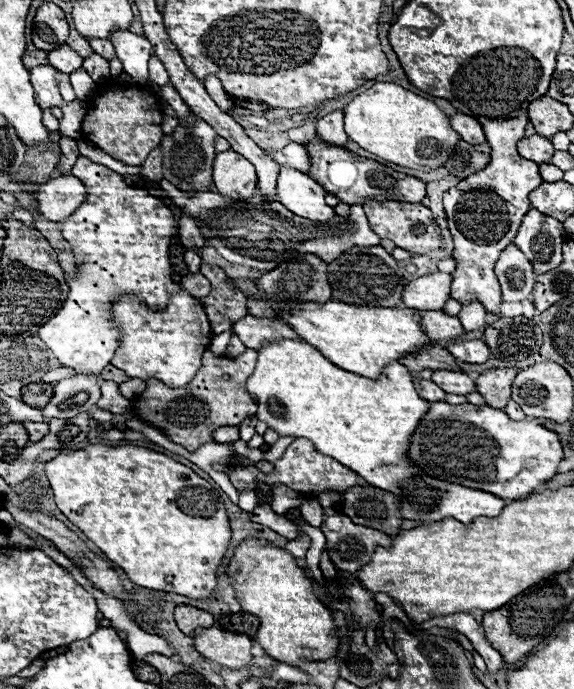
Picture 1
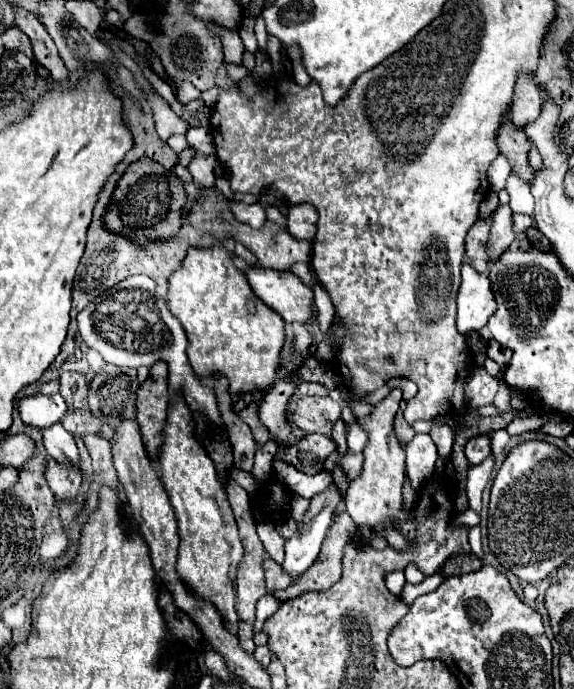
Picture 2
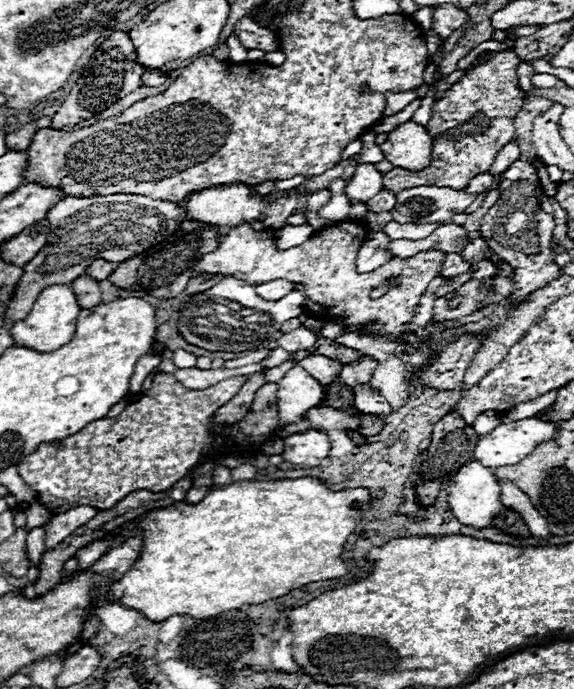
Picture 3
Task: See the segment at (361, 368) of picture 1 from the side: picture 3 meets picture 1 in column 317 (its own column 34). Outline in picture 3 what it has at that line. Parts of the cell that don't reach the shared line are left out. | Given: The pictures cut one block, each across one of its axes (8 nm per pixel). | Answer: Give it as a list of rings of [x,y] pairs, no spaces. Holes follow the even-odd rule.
[[[56,284],[56,286],[46,288],[38,296],[38,300],[34,302],[26,320],[22,320],[22,322],[18,322],[10,328],[16,346],[26,346],[26,348],[42,350],[42,352],[52,352],[52,350],[68,344],[68,340],[76,332],[76,318],[78,318],[80,310],[82,308],[80,308],[80,304],[76,300],[76,294],[74,294],[70,284]]]

